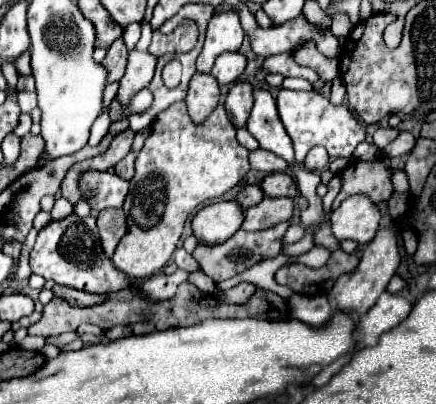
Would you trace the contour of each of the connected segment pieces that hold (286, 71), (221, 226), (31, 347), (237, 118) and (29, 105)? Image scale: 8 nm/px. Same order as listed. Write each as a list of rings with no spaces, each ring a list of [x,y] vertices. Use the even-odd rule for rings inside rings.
[[[278,53],[278,55],[270,55],[264,61],[264,69],[268,73],[280,73],[284,77],[302,77],[308,79],[310,83],[314,83],[318,79],[318,75],[312,69],[304,69],[300,65],[296,65],[292,53]]]
[[[218,201],[202,207],[192,219],[192,231],[198,241],[214,245],[230,239],[244,221],[244,209],[238,201]]]
[[[30,335],[20,343],[20,347],[28,349],[28,351],[42,351],[44,345],[46,345],[44,337],[30,337]]]
[[[236,81],[226,97],[226,109],[228,109],[230,121],[236,127],[244,127],[248,121],[252,105],[254,105],[252,85],[248,81]]]
[[[30,91],[20,93],[20,95],[18,95],[18,105],[20,105],[22,113],[30,113],[30,111],[38,105],[38,101],[36,101],[36,93],[30,93]]]

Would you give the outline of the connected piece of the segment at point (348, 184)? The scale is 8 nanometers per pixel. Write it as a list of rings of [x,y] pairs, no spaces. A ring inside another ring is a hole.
[[[354,161],[344,169],[344,189],[334,199],[332,209],[336,209],[344,199],[352,195],[366,195],[374,201],[388,201],[392,195],[390,169],[382,161]]]

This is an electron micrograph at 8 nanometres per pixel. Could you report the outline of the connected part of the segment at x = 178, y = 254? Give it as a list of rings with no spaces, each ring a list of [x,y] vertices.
[[[178,247],[178,249],[174,251],[174,263],[178,265],[178,269],[190,271],[190,273],[198,269],[198,265],[196,265],[196,259],[194,259],[190,253],[186,253],[186,249],[184,249],[184,247]]]

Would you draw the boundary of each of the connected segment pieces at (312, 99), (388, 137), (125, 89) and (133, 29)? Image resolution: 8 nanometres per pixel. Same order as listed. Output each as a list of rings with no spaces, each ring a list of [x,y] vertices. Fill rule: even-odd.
[[[280,89],[276,97],[276,105],[278,105],[278,115],[284,123],[284,129],[292,139],[296,161],[300,161],[300,157],[304,157],[314,145],[326,147],[330,157],[350,159],[356,145],[364,141],[364,129],[358,125],[354,115],[344,105],[332,105],[318,91],[302,93],[302,91]]]
[[[376,129],[374,131],[374,135],[372,135],[372,141],[374,141],[374,145],[378,147],[378,149],[384,149],[390,141],[394,141],[396,139],[396,135],[398,135],[398,129]]]
[[[132,51],[128,55],[128,67],[126,67],[124,77],[120,79],[120,87],[118,87],[118,95],[116,95],[116,99],[120,101],[122,107],[128,107],[130,99],[140,89],[150,85],[154,67],[156,67],[156,57],[152,57],[148,51],[144,51],[144,53]]]
[[[130,23],[130,25],[124,29],[124,37],[122,37],[122,39],[126,41],[128,47],[134,47],[136,41],[140,39],[140,25],[138,25],[138,23]]]

